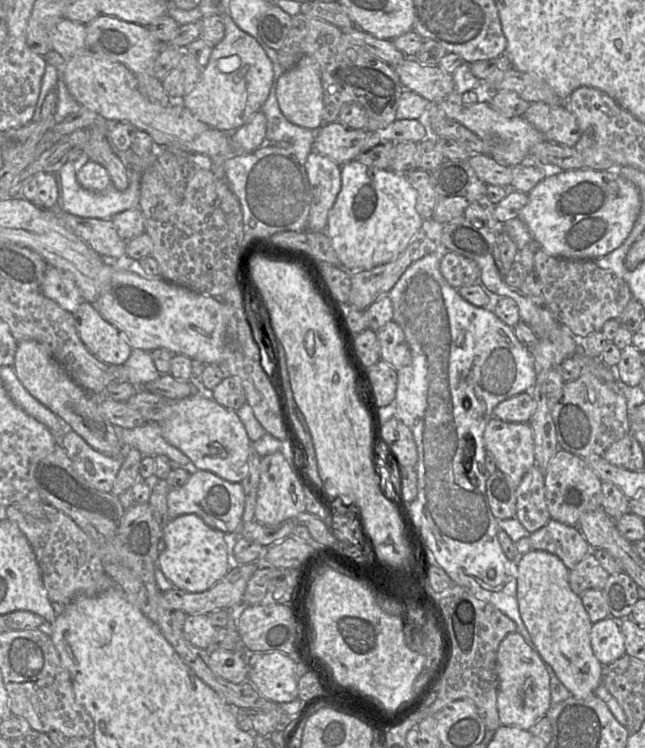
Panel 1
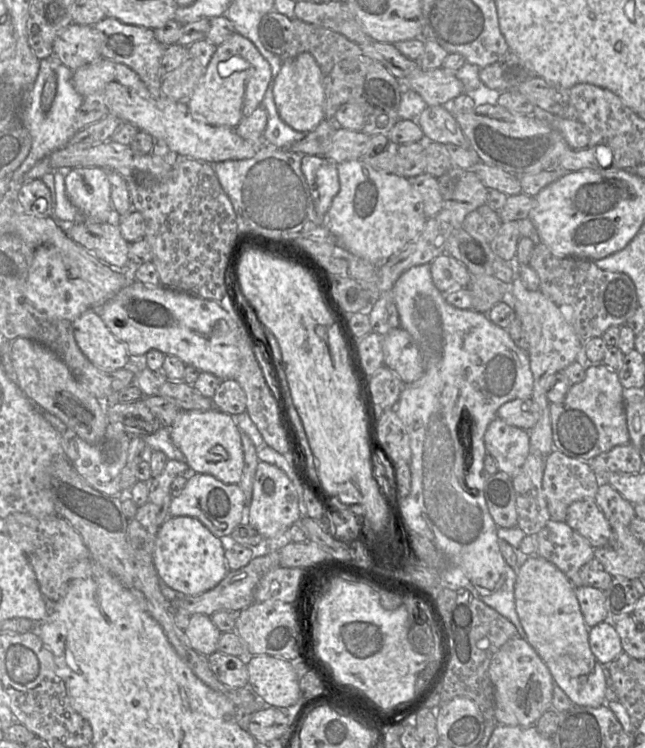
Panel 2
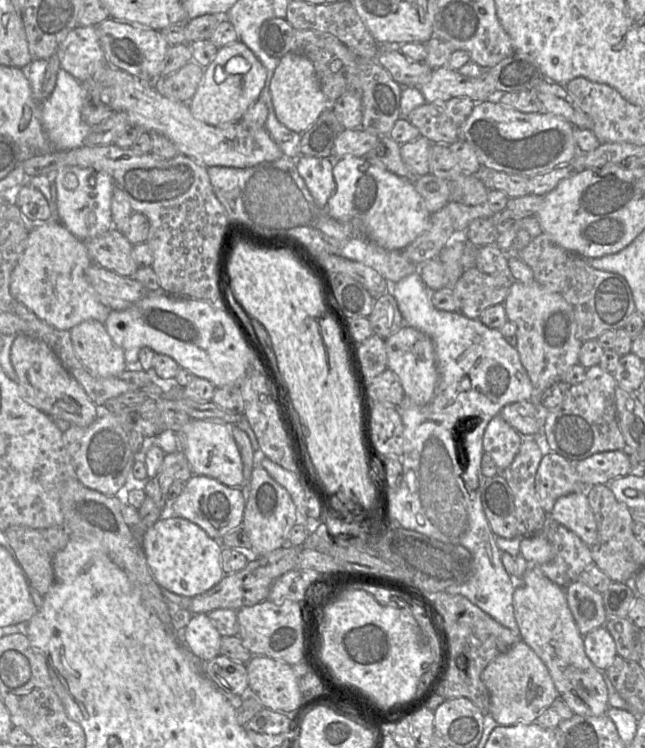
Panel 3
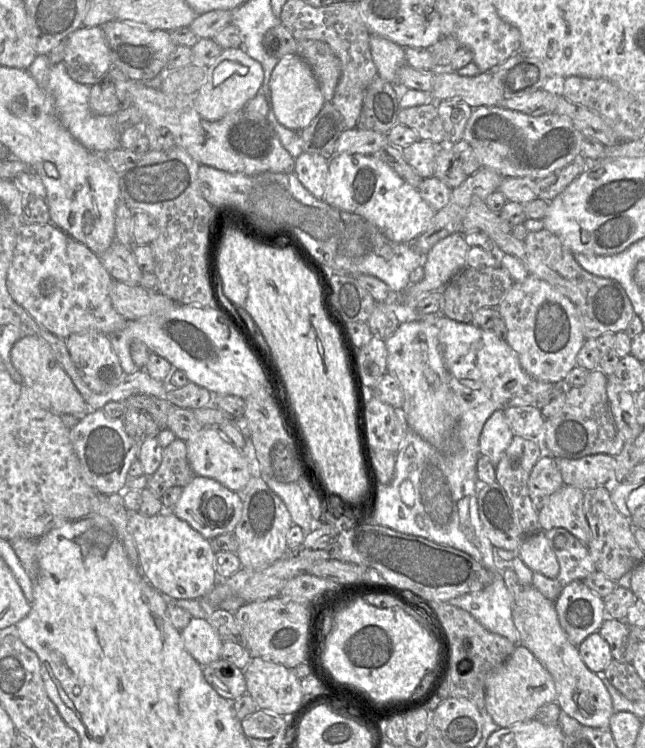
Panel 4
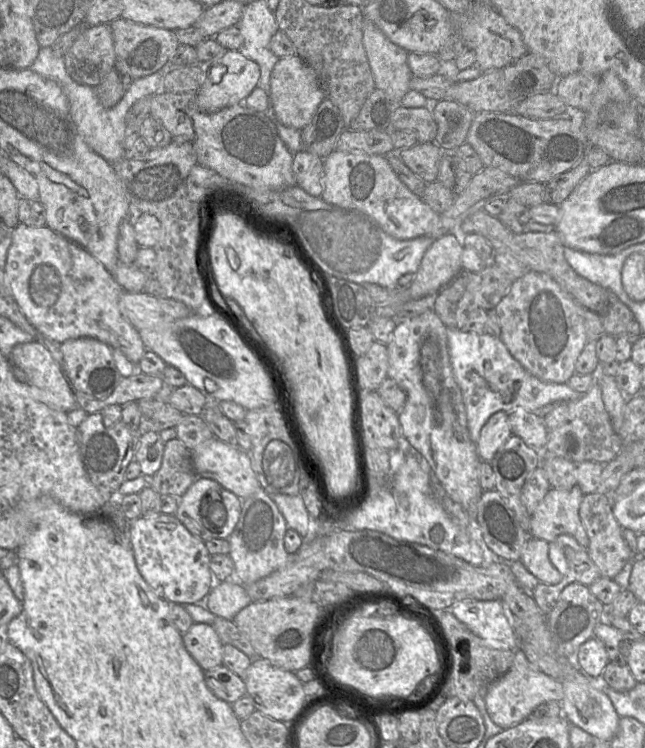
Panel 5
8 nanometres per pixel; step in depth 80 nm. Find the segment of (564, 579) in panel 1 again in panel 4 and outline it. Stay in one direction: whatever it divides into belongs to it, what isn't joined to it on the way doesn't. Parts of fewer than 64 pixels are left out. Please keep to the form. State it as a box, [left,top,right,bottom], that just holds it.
[513,586,614,728]

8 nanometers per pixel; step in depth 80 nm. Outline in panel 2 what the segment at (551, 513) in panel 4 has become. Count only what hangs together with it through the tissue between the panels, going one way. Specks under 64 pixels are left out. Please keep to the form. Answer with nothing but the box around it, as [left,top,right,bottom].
[565,500,611,548]

